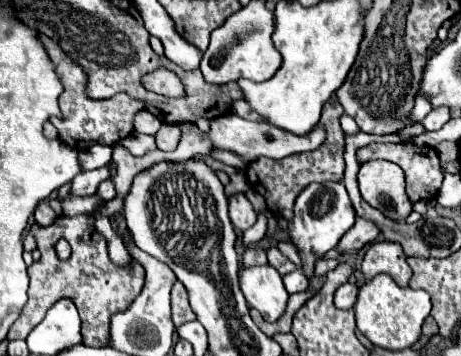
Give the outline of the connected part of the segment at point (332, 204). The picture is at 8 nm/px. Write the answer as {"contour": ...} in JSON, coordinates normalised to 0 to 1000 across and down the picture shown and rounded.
{"contour":[[[744,511],[670,517],[653,534],[653,545],[640,562],[640,607],[627,635],[627,669],[649,708],[653,764],[666,781],[679,781],[683,736],[696,730],[714,702],[722,702],[735,685],[740,663],[761,640],[766,624],[770,624],[770,590],[761,584],[761,562]]]}

